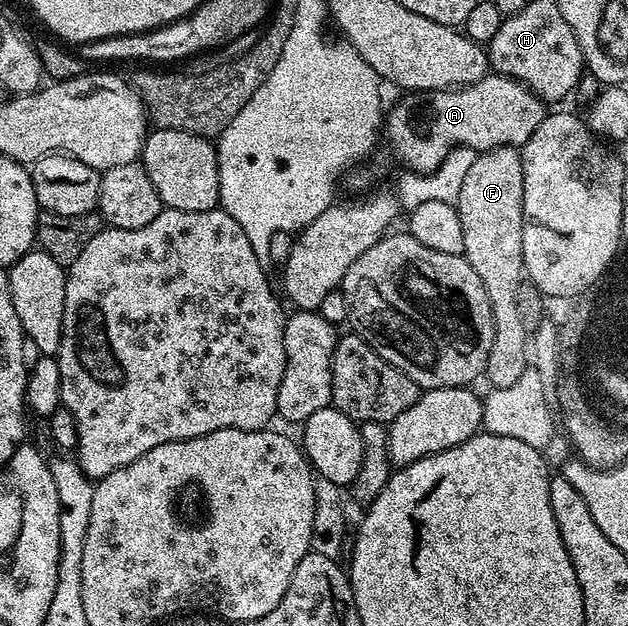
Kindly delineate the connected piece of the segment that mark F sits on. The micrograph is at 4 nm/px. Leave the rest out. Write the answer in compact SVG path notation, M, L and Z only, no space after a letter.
M498 145L495 149L488 149L482 152L479 152L477 156L474 158L474 162L468 167L468 175L464 175L464 184L460 186L460 195L458 196L456 202L456 208L458 210L458 214L460 215L460 228L464 230L464 251L462 252L462 256L465 257L466 262L472 267L472 271L476 271L476 275L480 275L480 283L484 283L484 291L488 291L488 303L492 307L492 323L494 324L494 334L492 335L492 351L488 351L488 359L486 360L486 371L484 374L485 380L490 380L489 383L493 388L503 389L504 387L512 387L512 383L516 383L516 379L520 379L520 375L524 375L524 371L528 367L528 361L526 361L526 343L528 344L528 330L524 327L524 323L522 322L522 318L520 316L520 311L516 304L516 291L523 285L524 283L524 270L522 268L522 264L524 263L524 255L522 254L522 212L524 211L524 167L522 166L522 155L521 152L513 145Z

